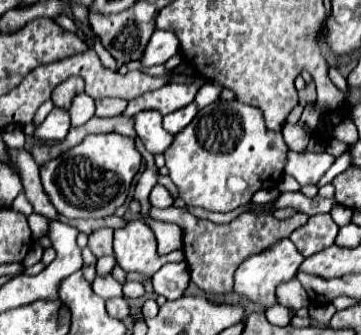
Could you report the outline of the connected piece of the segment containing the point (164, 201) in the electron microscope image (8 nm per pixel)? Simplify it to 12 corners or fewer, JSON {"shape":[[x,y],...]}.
{"shape":[[155,185],[149,201],[153,207],[167,209],[173,197],[163,185]]}

